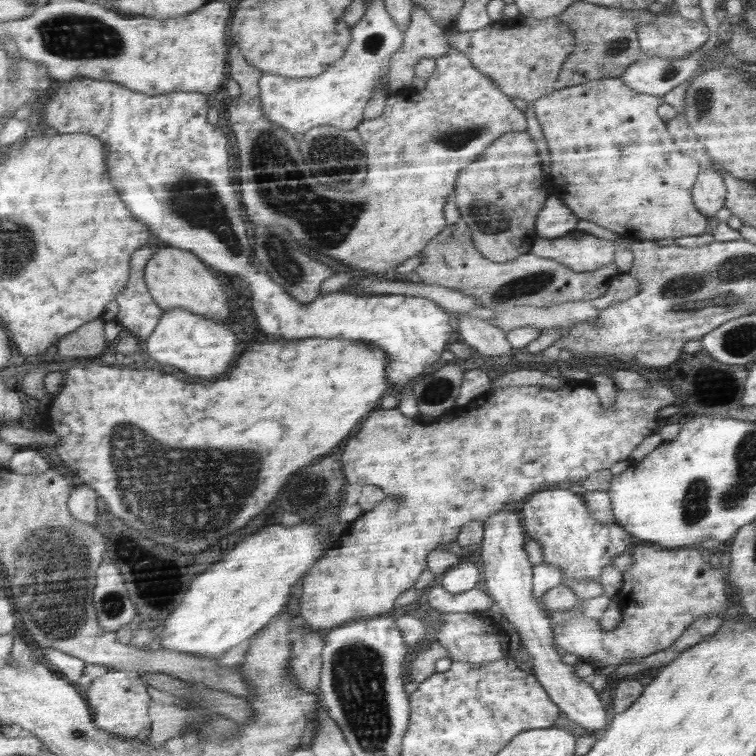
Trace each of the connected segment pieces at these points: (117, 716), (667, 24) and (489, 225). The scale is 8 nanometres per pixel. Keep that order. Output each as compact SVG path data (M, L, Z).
M110 670L98 678L94 678L86 690L86 697L89 698L90 707L93 710L93 718L99 727L102 727L102 730L110 732L115 737L126 738L126 740L140 740L146 741L138 738L142 730L146 730L150 726L150 716L149 716L149 703L151 698L146 690L146 683L139 674L133 670Z
M677 11L652 13L656 15L656 22L638 28L644 55L678 60L696 52L710 38L710 30L702 19L688 22Z
M527 132L507 133L488 147L480 158L458 174L452 196L463 222L471 230L470 235L478 251L494 262L508 262L531 252L533 242L538 238L537 216L546 204L548 188L544 188L542 180L542 160Z

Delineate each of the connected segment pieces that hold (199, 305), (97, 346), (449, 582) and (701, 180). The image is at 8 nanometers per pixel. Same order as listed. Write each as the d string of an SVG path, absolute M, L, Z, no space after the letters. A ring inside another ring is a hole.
M161 247L156 250L154 258L145 267L145 282L149 293L164 312L174 308L182 308L204 318L212 318L216 322L226 322L230 314L228 292L222 282L189 251L175 247Z
M88 322L86 326L82 326L82 330L78 330L78 334L70 334L58 344L59 357L61 360L68 360L80 356L96 356L106 348L106 341L104 322Z
M462 559L440 576L439 583L450 593L459 594L472 589L481 581L481 568L477 559Z
M716 166L702 170L693 190L694 205L700 213L710 214L714 218L718 210L724 207L726 193L724 178Z

